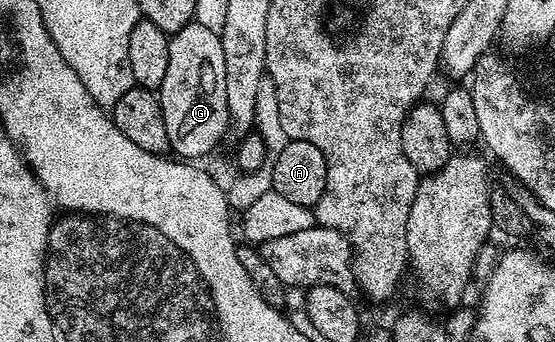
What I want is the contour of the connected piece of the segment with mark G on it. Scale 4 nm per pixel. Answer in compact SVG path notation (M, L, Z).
M191 23L183 27L179 32L172 34L169 39L169 54L167 55L167 75L163 75L163 83L159 90L161 106L163 107L163 123L167 123L167 139L169 140L170 150L181 159L197 159L193 157L205 157L224 137L227 137L229 128L229 108L227 107L227 67L223 67L223 47L221 46L220 36L212 33L206 27L196 23Z

